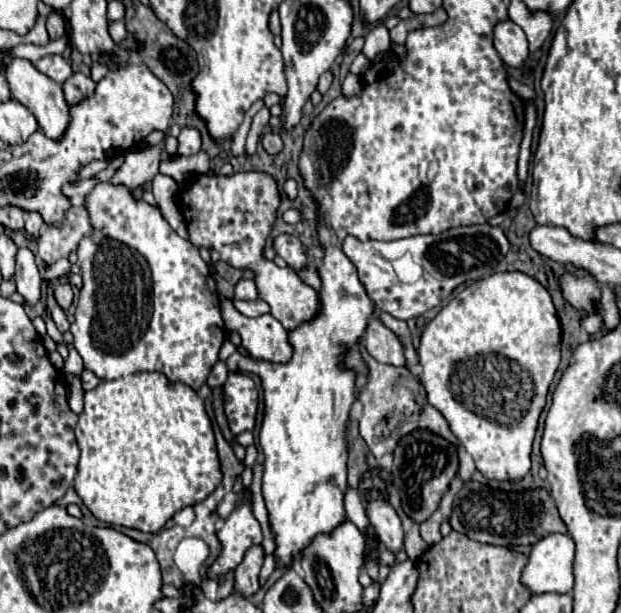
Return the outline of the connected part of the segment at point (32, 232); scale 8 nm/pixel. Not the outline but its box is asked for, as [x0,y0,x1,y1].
[25,213,43,241]

